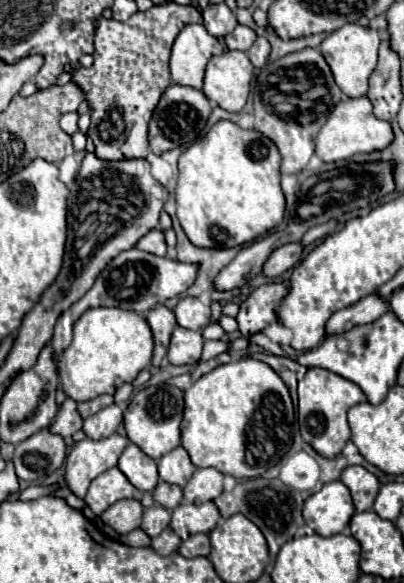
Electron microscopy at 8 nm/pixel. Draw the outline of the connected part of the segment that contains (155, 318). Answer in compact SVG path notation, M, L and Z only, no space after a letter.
M156 305L148 317L146 317L148 325L152 327L152 333L154 333L154 357L152 357L152 365L158 367L160 361L164 359L166 351L168 351L168 343L170 343L170 337L172 337L172 331L176 327L176 317L174 313L164 307L164 305Z

